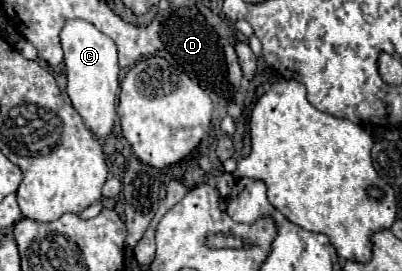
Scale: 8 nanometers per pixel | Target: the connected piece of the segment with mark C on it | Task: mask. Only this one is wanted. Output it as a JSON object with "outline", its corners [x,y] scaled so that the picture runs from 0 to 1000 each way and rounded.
{"outline":[[[199,70],[169,77],[149,122],[149,144],[159,181],[159,240],[169,277],[164,336],[174,351],[174,373],[184,402],[199,417],[214,469],[239,506],[269,506],[289,446],[289,351],[299,336],[299,299],[294,299],[299,247],[294,247],[289,166],[234,92]]]}

